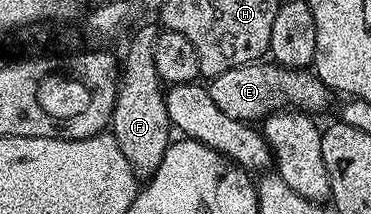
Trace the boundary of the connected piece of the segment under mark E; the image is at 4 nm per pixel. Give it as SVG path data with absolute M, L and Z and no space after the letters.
M258 61L227 69L227 73L219 73L219 77L208 80L207 86L211 101L215 101L221 112L227 113L227 117L246 121L261 121L275 111L289 108L306 113L318 113L317 111L328 105L331 98L329 88L312 70L280 67L272 61Z

